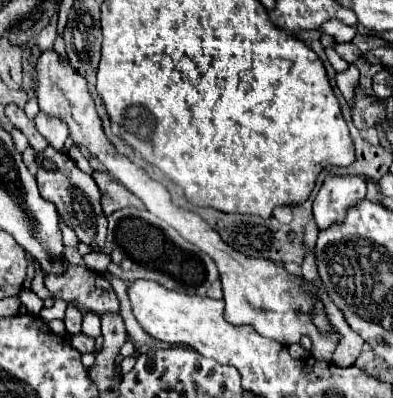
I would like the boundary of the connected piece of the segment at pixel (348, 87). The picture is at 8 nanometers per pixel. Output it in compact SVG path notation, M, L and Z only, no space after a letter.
M350 66L346 72L336 74L336 84L338 84L342 96L346 98L350 110L354 108L354 96L356 96L356 88L358 88L358 78L360 78L360 72L354 66Z

